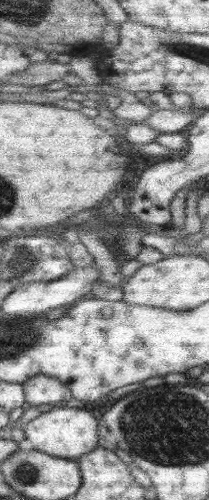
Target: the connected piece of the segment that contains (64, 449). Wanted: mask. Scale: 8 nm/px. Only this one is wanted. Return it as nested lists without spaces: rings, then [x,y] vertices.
[[[53,407],[47,410],[41,409],[39,416],[35,416],[21,427],[24,439],[31,442],[32,450],[41,451],[55,458],[75,460],[101,444],[96,431],[97,421],[98,418],[95,420],[91,412],[85,410]]]

